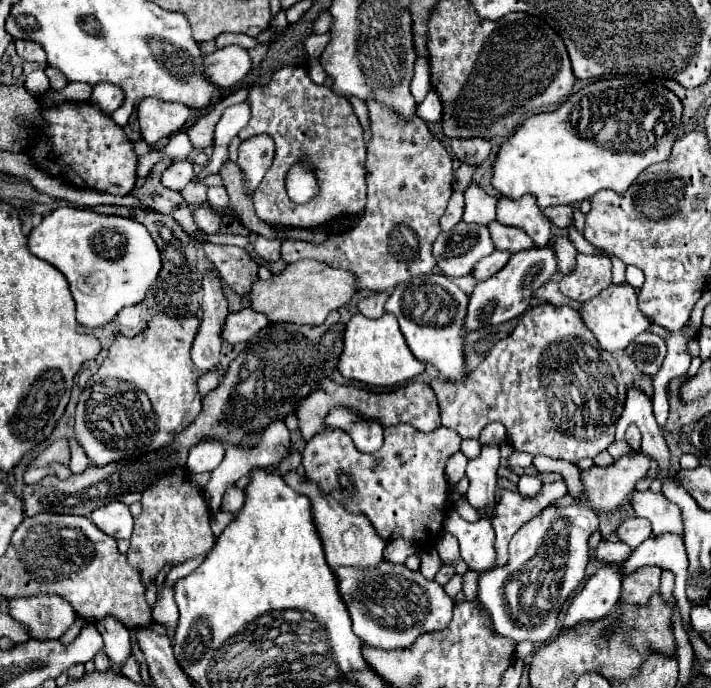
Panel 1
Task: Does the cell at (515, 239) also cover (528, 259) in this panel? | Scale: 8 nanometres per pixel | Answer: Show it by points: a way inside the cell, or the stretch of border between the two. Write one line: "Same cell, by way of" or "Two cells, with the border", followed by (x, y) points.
Two cells, with the border (511, 254), (520, 253), (522, 250), (531, 250), (535, 247)

